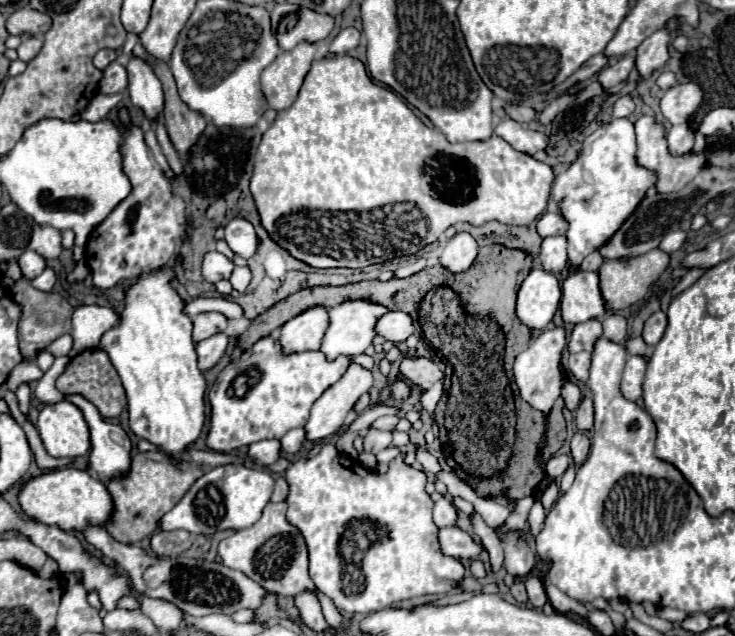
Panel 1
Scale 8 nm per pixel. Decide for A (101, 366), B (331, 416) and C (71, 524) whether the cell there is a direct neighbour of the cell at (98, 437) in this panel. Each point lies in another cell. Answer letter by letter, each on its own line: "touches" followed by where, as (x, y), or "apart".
A: touches (88, 400)
B: apart
C: touches (96, 476)

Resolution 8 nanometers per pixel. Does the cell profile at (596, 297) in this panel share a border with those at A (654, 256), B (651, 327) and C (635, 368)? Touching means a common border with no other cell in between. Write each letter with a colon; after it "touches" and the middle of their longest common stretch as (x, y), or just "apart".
A: touches (601, 292)
B: apart
C: apart

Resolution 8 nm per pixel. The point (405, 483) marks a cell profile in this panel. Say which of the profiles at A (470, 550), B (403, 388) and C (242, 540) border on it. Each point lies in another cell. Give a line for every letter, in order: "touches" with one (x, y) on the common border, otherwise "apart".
A: touches (444, 552)
B: apart
C: touches (305, 543)

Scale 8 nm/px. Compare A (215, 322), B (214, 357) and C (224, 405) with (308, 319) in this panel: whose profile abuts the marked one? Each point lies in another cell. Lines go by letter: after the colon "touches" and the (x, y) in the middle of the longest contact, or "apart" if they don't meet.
A: apart
B: apart
C: touches (295, 352)

